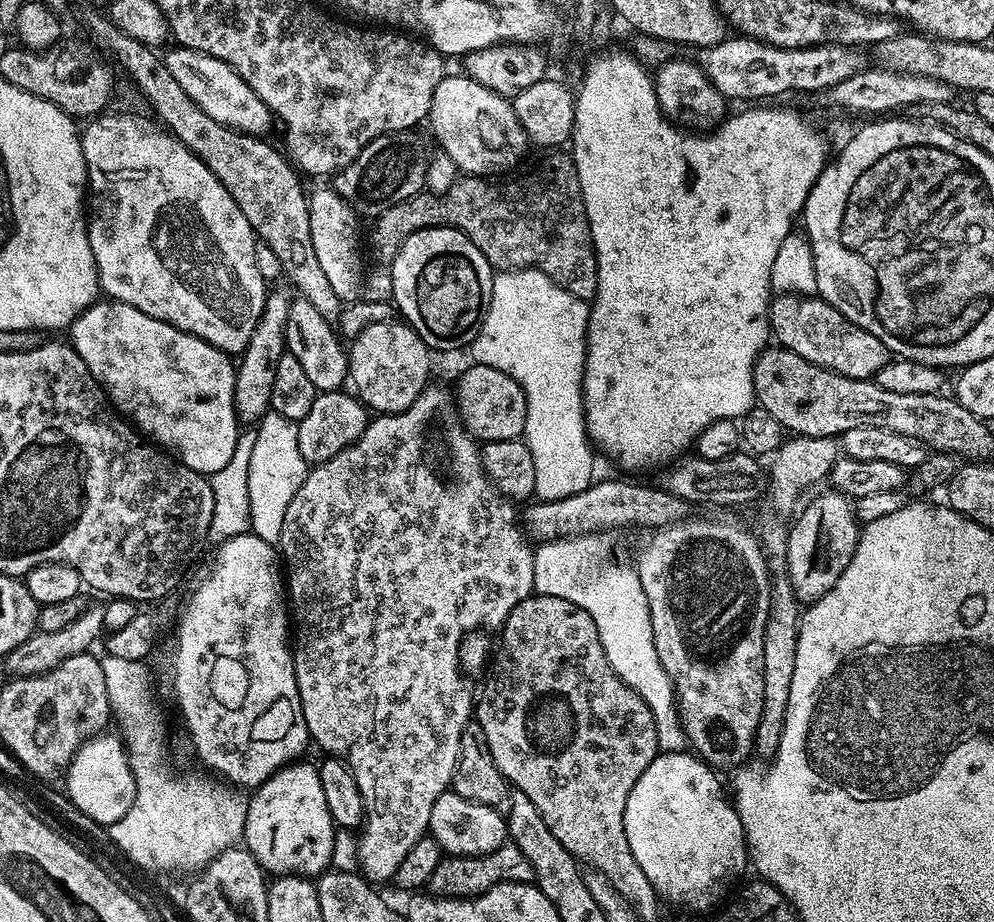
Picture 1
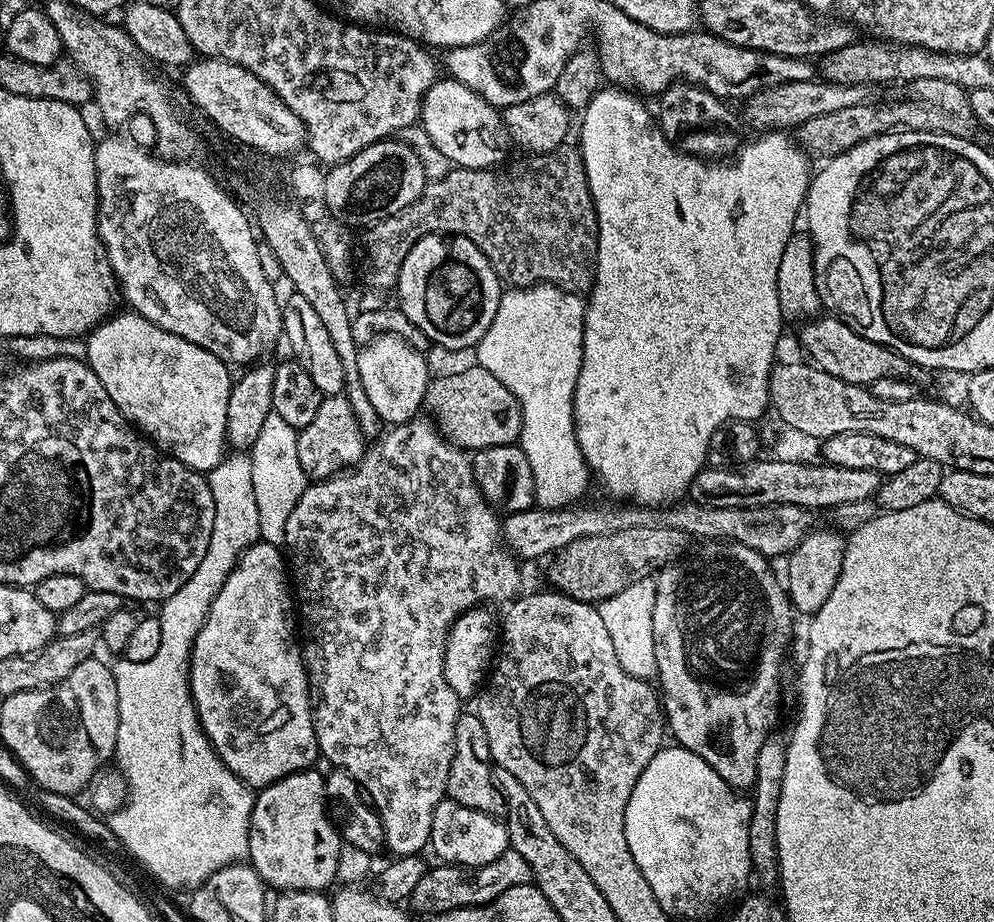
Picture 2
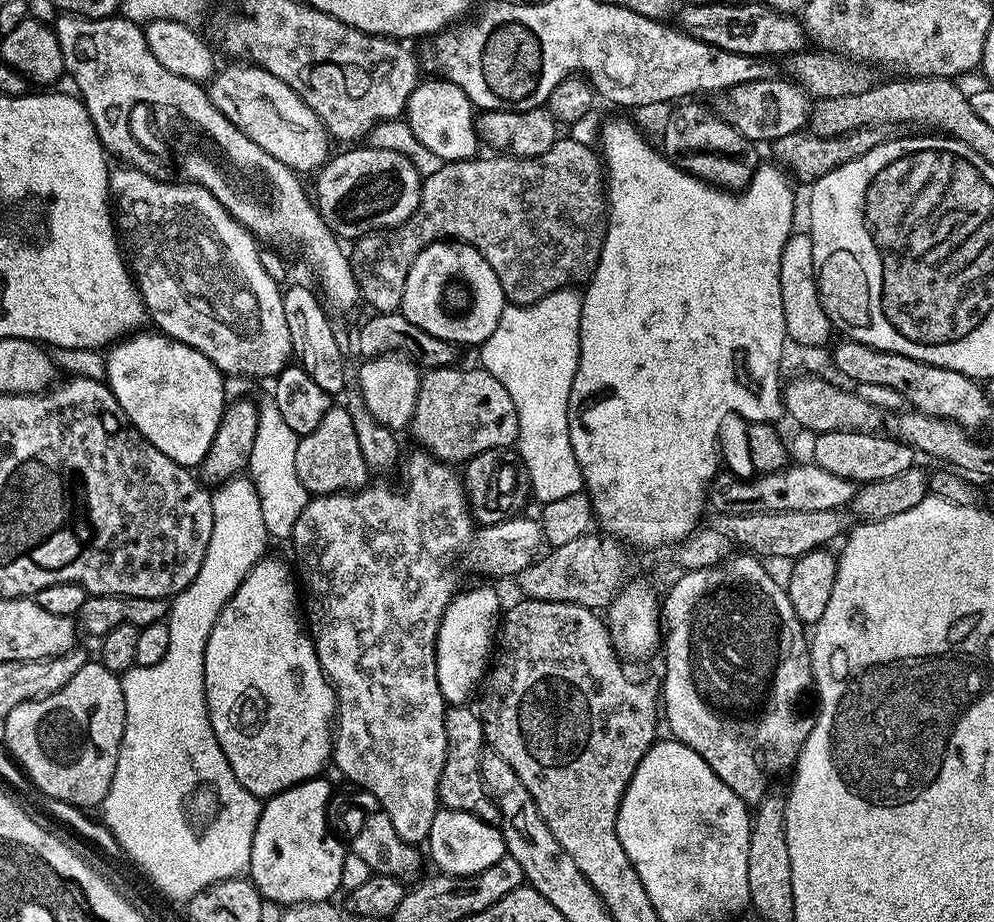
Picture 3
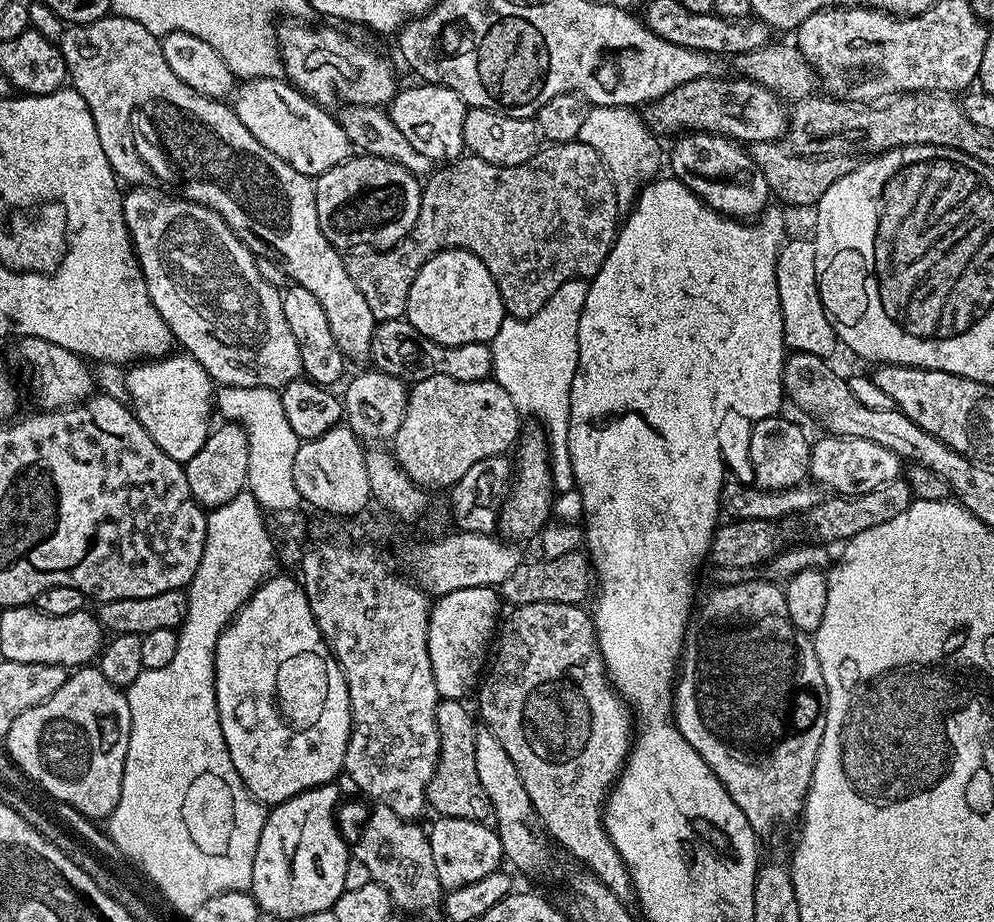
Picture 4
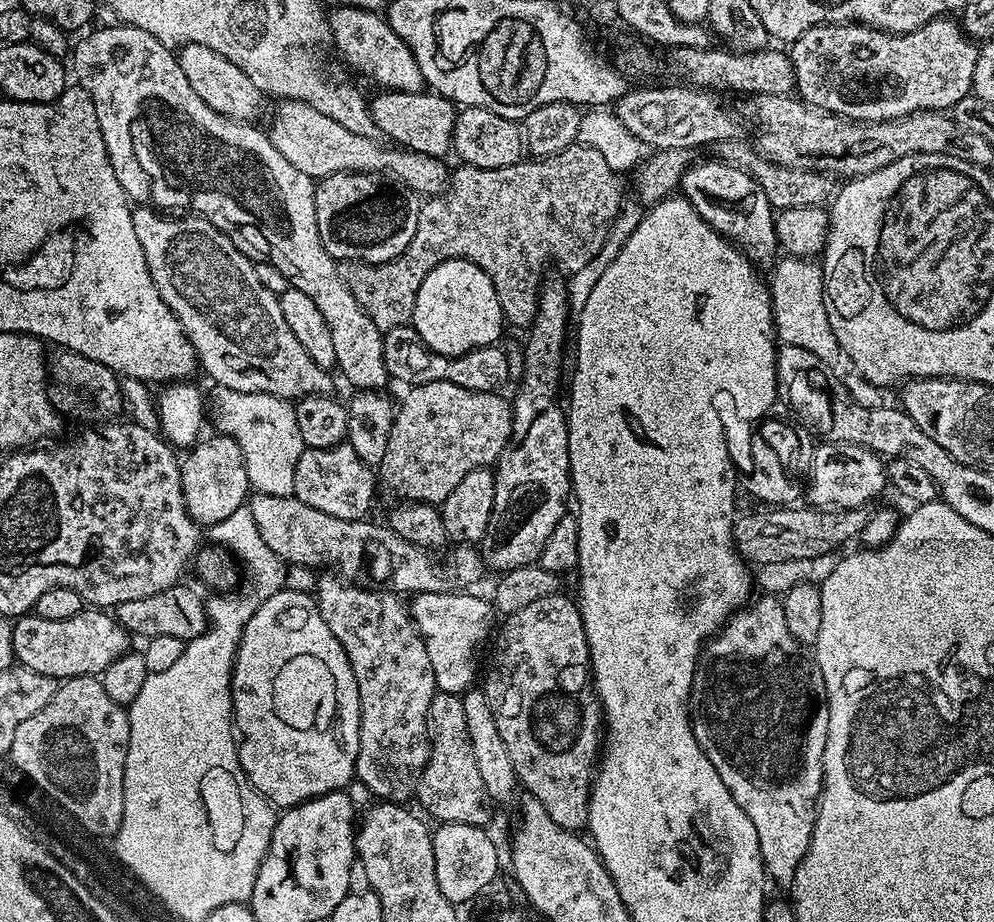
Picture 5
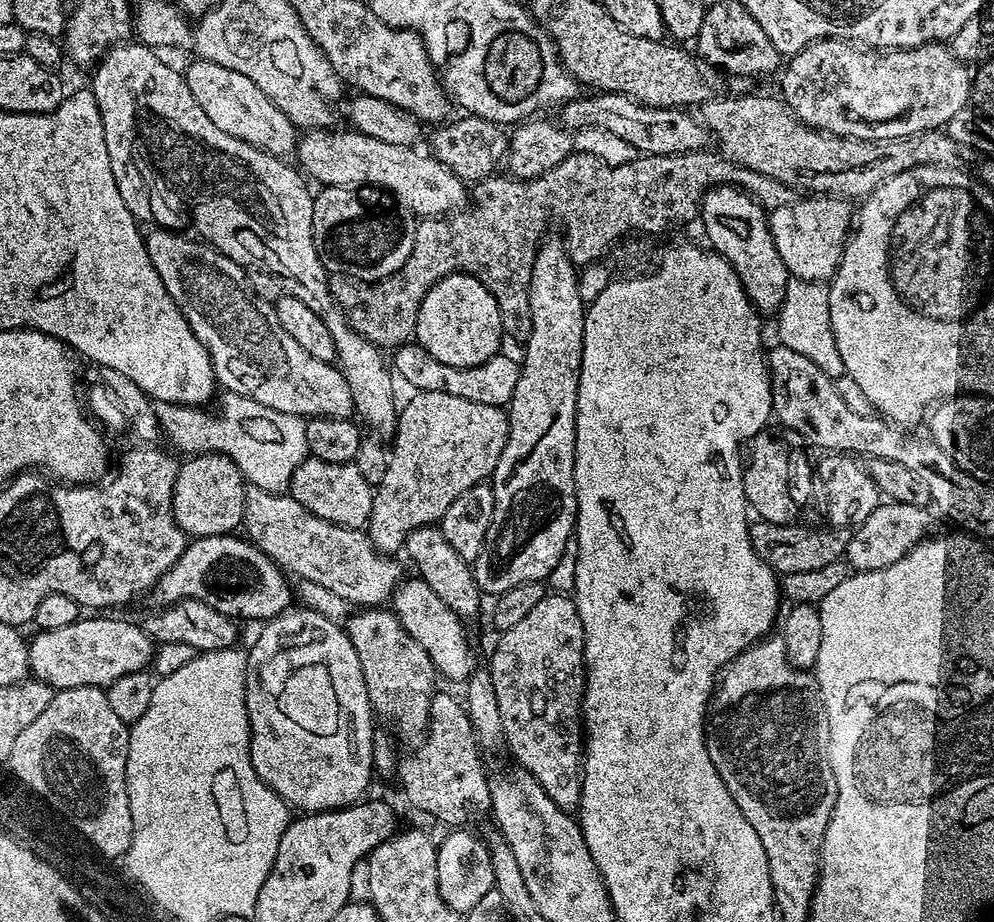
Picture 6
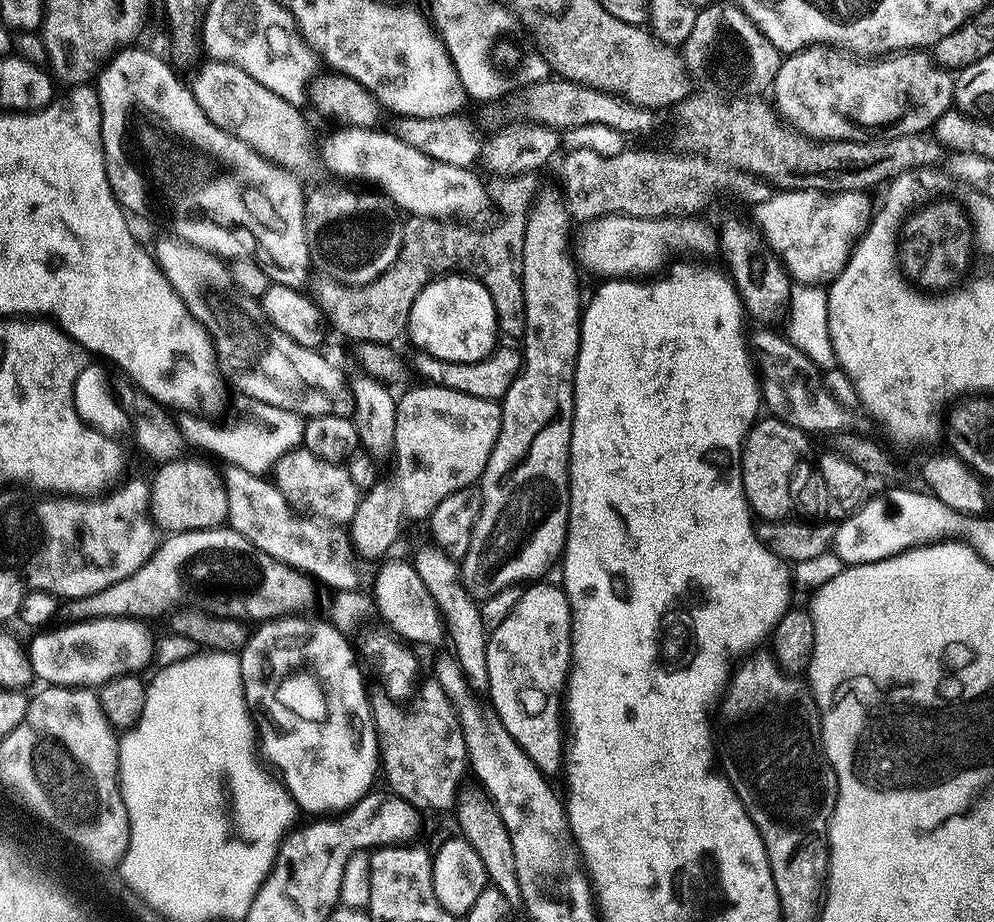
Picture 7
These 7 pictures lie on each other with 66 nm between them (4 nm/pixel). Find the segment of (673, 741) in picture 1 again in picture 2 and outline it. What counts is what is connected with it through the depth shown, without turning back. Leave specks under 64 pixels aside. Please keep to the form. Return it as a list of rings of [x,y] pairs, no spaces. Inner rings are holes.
[[[644,578],[621,587],[608,600],[601,600],[598,604],[602,622],[606,622],[606,630],[610,630],[610,639],[614,642],[614,654],[618,654],[618,662],[622,670],[626,670],[626,674],[639,680],[651,681],[656,676],[652,621],[655,597],[656,589],[653,581]]]

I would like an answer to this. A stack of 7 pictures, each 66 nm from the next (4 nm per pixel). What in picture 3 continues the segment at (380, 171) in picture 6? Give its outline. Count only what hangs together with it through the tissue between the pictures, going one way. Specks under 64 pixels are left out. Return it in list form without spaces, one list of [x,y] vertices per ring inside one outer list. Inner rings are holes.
[[[232,63],[229,68],[221,67],[207,85],[210,102],[214,102],[214,106],[218,106],[218,110],[250,138],[250,142],[258,142],[266,154],[274,154],[278,162],[293,172],[315,173],[323,168],[330,159],[330,137],[320,116],[309,107],[305,97],[262,67]]]

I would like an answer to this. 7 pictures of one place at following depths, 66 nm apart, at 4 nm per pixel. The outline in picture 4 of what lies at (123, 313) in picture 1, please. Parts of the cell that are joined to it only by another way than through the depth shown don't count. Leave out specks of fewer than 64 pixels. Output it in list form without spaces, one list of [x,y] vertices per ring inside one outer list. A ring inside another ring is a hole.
[[[169,354],[127,369],[128,400],[138,422],[170,458],[187,462],[202,450],[214,417],[214,381],[190,355]]]

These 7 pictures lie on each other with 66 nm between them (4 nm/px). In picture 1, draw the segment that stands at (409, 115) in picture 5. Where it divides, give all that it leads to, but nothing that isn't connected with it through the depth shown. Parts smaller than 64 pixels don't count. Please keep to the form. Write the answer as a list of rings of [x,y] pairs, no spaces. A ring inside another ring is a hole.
[[[465,74],[458,77],[444,75],[434,90],[427,123],[432,124],[439,151],[454,158],[457,169],[469,176],[496,178],[508,172],[530,149],[530,141],[518,114],[514,114],[509,97],[499,96]]]

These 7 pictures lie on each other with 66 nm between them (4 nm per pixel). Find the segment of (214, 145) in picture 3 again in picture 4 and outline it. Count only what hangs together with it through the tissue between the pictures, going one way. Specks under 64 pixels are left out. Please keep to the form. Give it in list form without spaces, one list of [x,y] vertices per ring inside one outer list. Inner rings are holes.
[[[109,14],[101,20],[95,20],[89,24],[71,25],[65,31],[63,38],[58,41],[60,52],[64,55],[64,61],[68,67],[68,80],[71,87],[75,88],[78,94],[82,94],[82,98],[86,98],[86,106],[90,106],[90,114],[94,114],[94,126],[98,126],[98,139],[102,142],[102,150],[106,150],[106,158],[117,177],[121,181],[129,180],[129,185],[132,186],[153,184],[161,189],[171,190],[175,195],[185,200],[193,200],[196,204],[205,204],[206,207],[214,209],[232,227],[232,231],[239,236],[243,244],[253,250],[264,248],[259,250],[259,258],[270,258],[274,262],[278,262],[278,266],[282,266],[282,270],[292,284],[310,290],[310,294],[314,294],[314,298],[318,298],[318,303],[322,305],[322,310],[326,313],[326,322],[330,322],[330,334],[334,334],[334,342],[338,342],[338,350],[344,355],[345,361],[367,361],[371,354],[370,342],[374,338],[374,330],[378,322],[374,318],[374,314],[370,314],[370,305],[366,303],[366,298],[362,298],[362,290],[358,290],[358,286],[354,286],[354,282],[350,282],[350,274],[346,274],[341,249],[333,246],[326,238],[326,234],[322,234],[322,226],[318,226],[315,183],[298,170],[294,170],[294,166],[282,162],[282,158],[278,158],[278,154],[270,154],[270,150],[266,150],[266,146],[262,146],[262,142],[258,142],[258,138],[254,138],[254,134],[250,134],[250,130],[246,130],[246,126],[242,126],[231,103],[224,100],[212,100],[208,96],[190,90],[190,86],[186,86],[186,82],[182,82],[182,78],[178,78],[178,74],[174,74],[174,70],[170,70],[170,65],[166,63],[166,58],[162,54],[160,42],[161,37],[150,34],[150,30],[146,30],[146,26],[142,26],[138,22],[130,22],[130,18],[122,18],[115,14]]]

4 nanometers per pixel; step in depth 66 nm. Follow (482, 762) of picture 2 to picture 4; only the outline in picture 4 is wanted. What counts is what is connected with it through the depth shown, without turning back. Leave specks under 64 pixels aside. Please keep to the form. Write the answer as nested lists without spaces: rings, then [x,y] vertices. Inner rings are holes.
[[[441,699],[440,705],[436,707],[436,725],[438,726],[438,738],[440,739],[440,753],[438,754],[438,762],[436,763],[436,769],[434,770],[434,774],[430,778],[430,786],[428,787],[428,802],[427,802],[427,807],[429,809],[432,808],[434,811],[436,811],[435,815],[437,817],[441,816],[449,816],[450,818],[466,818],[466,822],[478,822],[478,826],[486,826],[487,828],[495,828],[496,827],[496,815],[494,814],[494,806],[490,806],[490,798],[486,798],[486,790],[482,790],[482,782],[478,782],[478,769],[476,767],[476,763],[474,763],[474,738],[476,737],[476,729],[478,727],[477,721],[474,719],[472,721],[472,716],[470,713],[468,713],[468,708],[467,708],[467,703],[465,703],[464,700],[446,700],[446,699]]]

